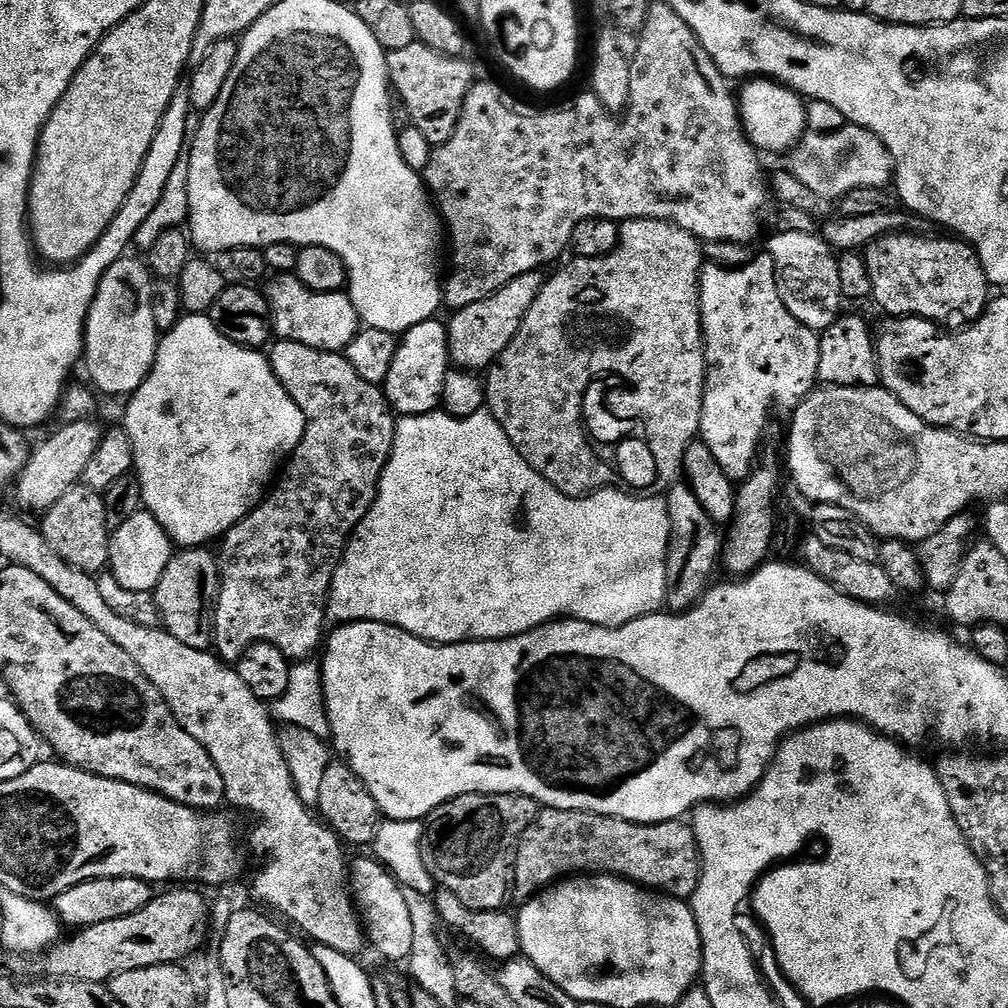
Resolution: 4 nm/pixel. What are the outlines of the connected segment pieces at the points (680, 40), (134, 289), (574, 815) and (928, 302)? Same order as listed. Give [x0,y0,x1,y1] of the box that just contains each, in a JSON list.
[[422,2,770,310],[83,258,158,397],[515,808,700,902],[862,232,990,326]]

